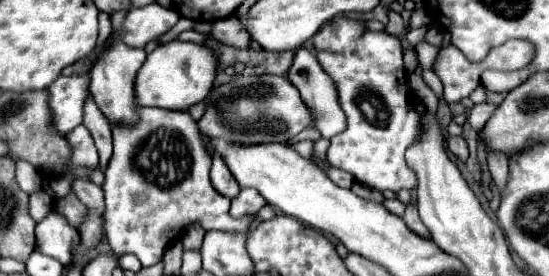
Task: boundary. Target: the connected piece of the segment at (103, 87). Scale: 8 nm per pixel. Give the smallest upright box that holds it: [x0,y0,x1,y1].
[89,40,147,126]

